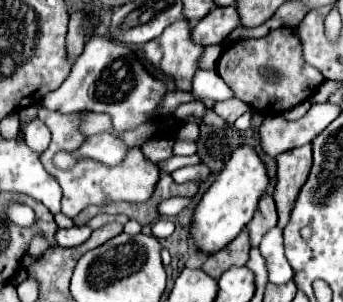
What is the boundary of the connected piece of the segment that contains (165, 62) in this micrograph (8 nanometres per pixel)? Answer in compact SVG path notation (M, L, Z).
M187 19L175 21L161 37L151 39L143 45L143 53L151 65L161 69L169 79L173 79L175 89L191 91L191 79L195 75L197 59L203 47L189 39L191 25Z

